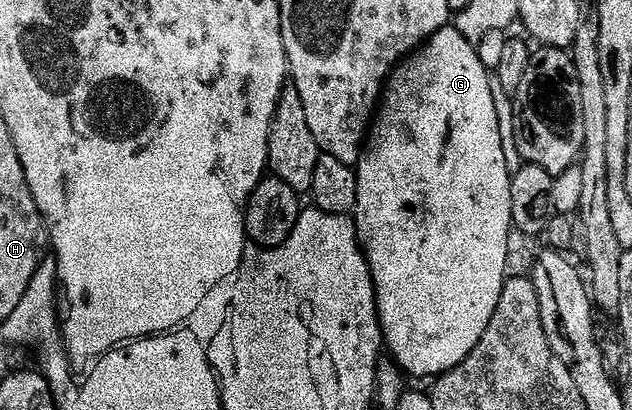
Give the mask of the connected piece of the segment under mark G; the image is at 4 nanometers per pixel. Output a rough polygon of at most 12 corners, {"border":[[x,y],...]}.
{"border":[[442,26],[391,71],[355,234],[396,364],[477,348],[509,277],[492,75]]}

